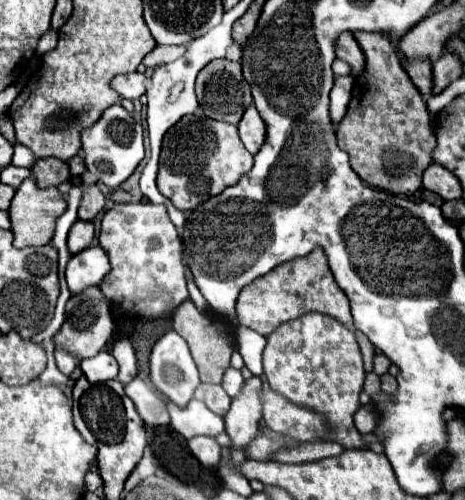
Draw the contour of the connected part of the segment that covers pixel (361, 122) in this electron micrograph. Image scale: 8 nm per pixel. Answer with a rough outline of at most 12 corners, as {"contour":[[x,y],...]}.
{"contour":[[355,32],[339,148],[363,182],[411,196],[437,142],[389,36]]}

